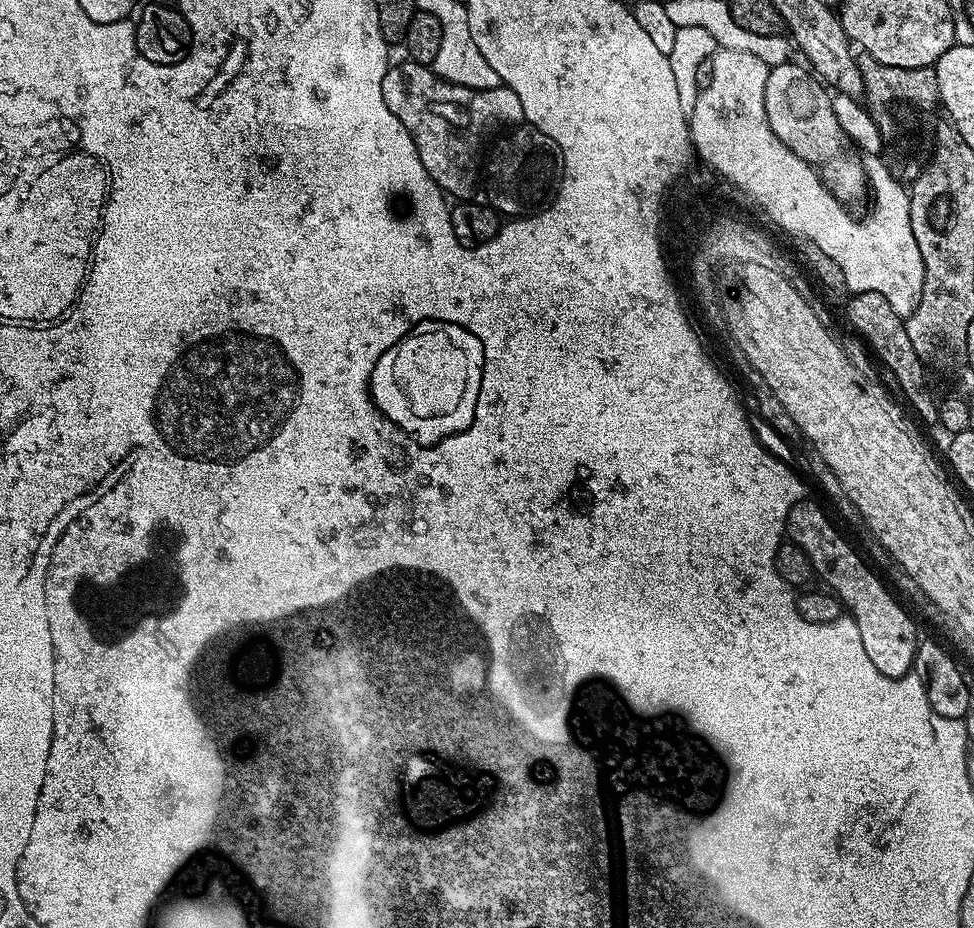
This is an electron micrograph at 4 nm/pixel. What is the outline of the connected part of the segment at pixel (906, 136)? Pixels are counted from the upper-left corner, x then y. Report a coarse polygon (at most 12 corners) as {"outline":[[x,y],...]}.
{"outline":[[856,64],[895,167],[919,176],[941,103],[935,67]]}

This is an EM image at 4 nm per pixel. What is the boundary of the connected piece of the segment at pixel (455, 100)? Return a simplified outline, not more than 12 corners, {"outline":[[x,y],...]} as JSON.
{"outline":[[391,65],[384,106],[433,185],[457,201],[499,124],[523,125],[503,86],[458,86],[429,65]]}

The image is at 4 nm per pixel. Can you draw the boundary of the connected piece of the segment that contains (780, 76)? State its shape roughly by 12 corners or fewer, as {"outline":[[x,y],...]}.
{"outline":[[803,63],[768,70],[766,118],[838,200],[870,188]]}

